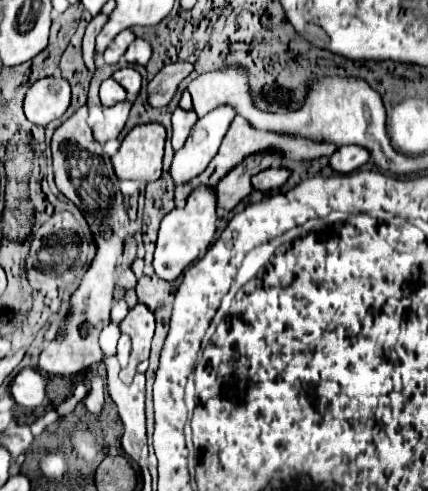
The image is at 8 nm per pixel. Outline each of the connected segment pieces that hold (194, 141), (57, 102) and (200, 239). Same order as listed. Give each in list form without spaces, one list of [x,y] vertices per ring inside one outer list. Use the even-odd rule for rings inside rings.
[[[220,106],[194,124],[184,148],[180,148],[172,160],[170,174],[176,186],[190,182],[208,168],[234,116],[232,108]]]
[[[42,78],[34,82],[24,98],[24,114],[36,126],[60,118],[70,104],[70,84],[64,78]]]
[[[196,188],[188,200],[186,206],[174,208],[168,216],[164,216],[160,230],[158,230],[158,240],[156,240],[156,252],[154,252],[154,272],[158,278],[166,282],[174,282],[188,264],[200,258],[200,254],[206,252],[210,246],[214,232],[216,232],[216,222],[218,222],[218,212],[216,212],[216,196],[212,188]]]

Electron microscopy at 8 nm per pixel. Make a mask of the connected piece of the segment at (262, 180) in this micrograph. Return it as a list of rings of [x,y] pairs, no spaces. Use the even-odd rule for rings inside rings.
[[[268,168],[268,170],[252,176],[252,188],[262,190],[262,192],[280,188],[288,180],[288,176],[290,176],[290,172],[286,168]]]

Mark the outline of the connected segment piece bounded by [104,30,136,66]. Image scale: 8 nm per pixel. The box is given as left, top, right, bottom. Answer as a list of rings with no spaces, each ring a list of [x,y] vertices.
[[[130,30],[120,32],[120,34],[112,40],[112,44],[106,48],[106,52],[104,52],[104,62],[106,62],[106,64],[110,64],[110,66],[114,66],[114,64],[122,62],[124,52],[126,52],[126,48],[130,46],[130,42],[132,42],[134,38],[136,38],[136,36],[134,36]]]

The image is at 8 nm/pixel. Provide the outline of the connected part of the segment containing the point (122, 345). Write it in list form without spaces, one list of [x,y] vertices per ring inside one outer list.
[[[120,336],[118,340],[118,360],[120,362],[128,362],[130,358],[130,350],[132,350],[132,342],[130,342],[130,336]]]

